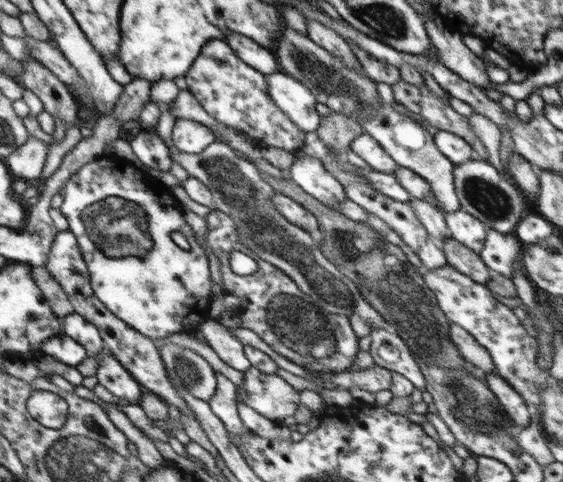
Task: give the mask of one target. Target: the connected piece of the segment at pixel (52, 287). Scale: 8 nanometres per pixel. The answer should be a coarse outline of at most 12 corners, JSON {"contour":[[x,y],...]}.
{"contour":[[29,266],[58,318],[74,312],[61,285],[42,266]]}

